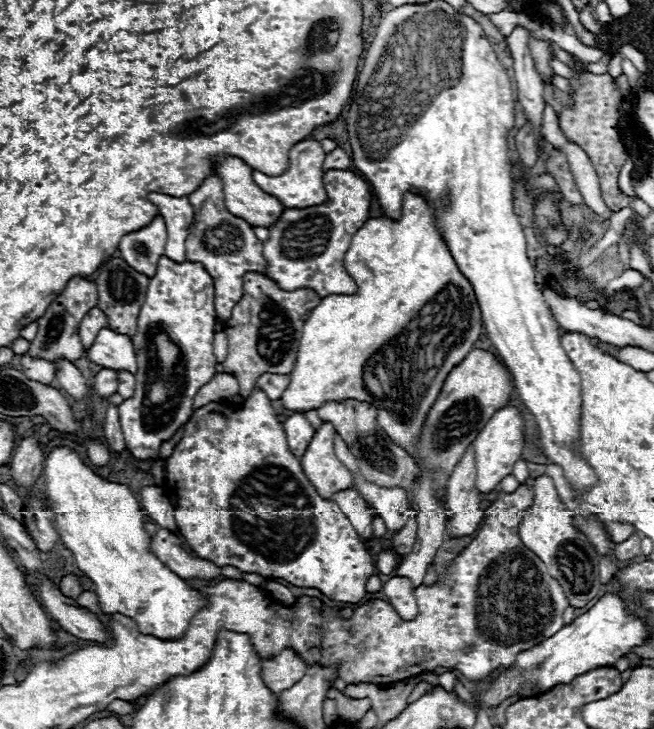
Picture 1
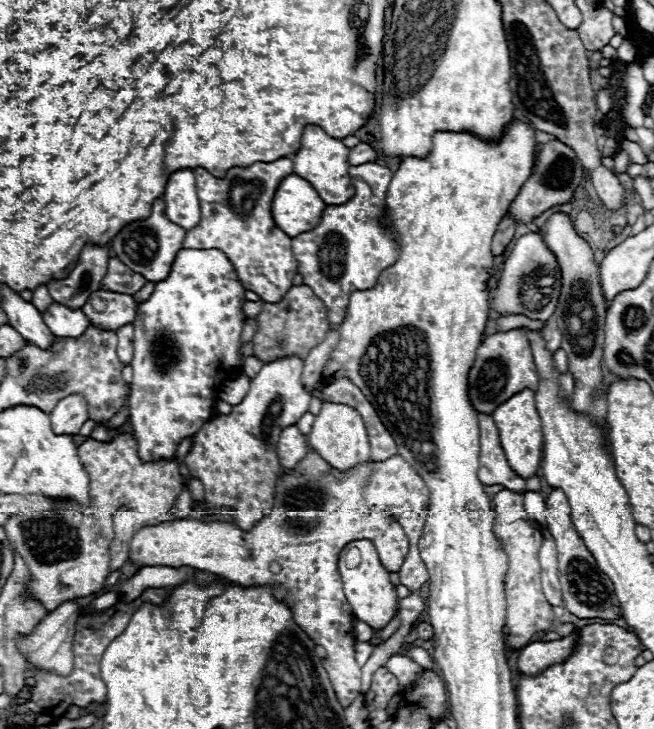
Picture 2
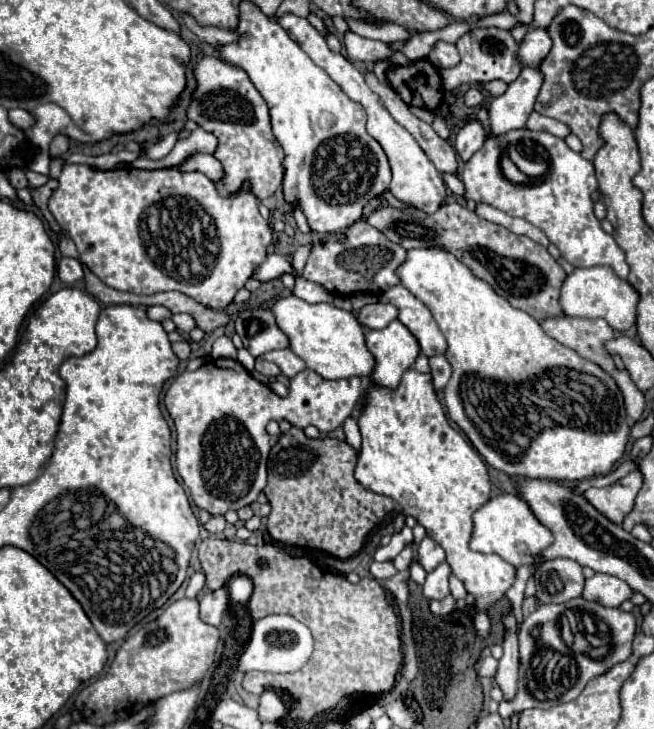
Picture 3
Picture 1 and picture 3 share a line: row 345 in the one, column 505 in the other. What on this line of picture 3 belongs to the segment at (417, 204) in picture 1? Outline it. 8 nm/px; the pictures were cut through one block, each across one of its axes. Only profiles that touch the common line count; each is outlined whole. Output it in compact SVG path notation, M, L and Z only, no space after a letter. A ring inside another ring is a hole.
M410 250L406 262L396 272L400 276L400 284L404 288L408 288L418 300L422 300L428 306L428 310L432 312L432 316L434 316L440 332L444 334L444 338L448 342L448 348L444 352L444 356L452 364L452 376L450 376L450 382L444 388L444 402L446 402L448 414L450 414L452 422L456 422L460 426L460 430L468 436L468 440L472 442L472 446L484 456L484 460L492 468L496 468L496 470L500 470L500 472L504 472L508 476L514 476L514 478L568 480L568 482L576 482L576 480L608 474L614 468L616 460L620 460L622 452L626 450L630 426L628 426L628 416L626 416L622 394L620 394L620 390L618 390L618 386L616 386L616 382L614 382L612 376L606 376L606 372L598 364L594 364L594 362L578 356L574 350L562 346L554 338L548 338L544 334L544 330L540 328L540 324L530 314L512 308L506 298L500 298L492 290L492 286L488 286L488 282L480 282L476 276L472 276L472 272L468 270L468 266L464 266L460 260L456 260L446 250Z

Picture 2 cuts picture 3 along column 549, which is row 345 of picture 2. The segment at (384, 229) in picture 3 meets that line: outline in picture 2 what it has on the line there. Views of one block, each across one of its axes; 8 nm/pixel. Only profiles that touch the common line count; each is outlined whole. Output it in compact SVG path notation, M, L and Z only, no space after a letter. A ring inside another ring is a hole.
M306 284L292 286L276 304L262 302L262 312L254 320L258 324L258 332L252 338L252 356L262 360L264 364L272 362L274 358L288 356L298 356L304 360L314 346L324 342L328 330L332 328L332 324L328 322L324 302Z

